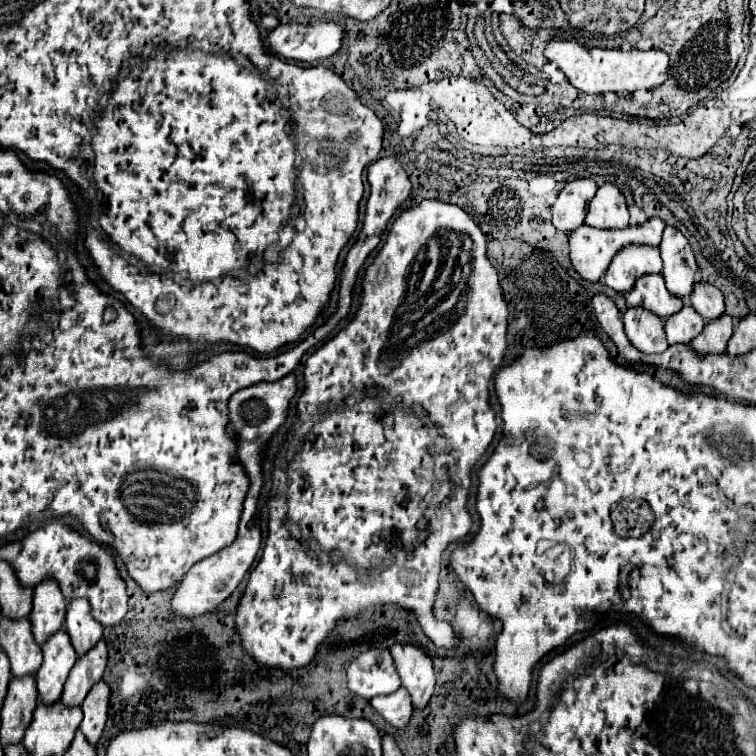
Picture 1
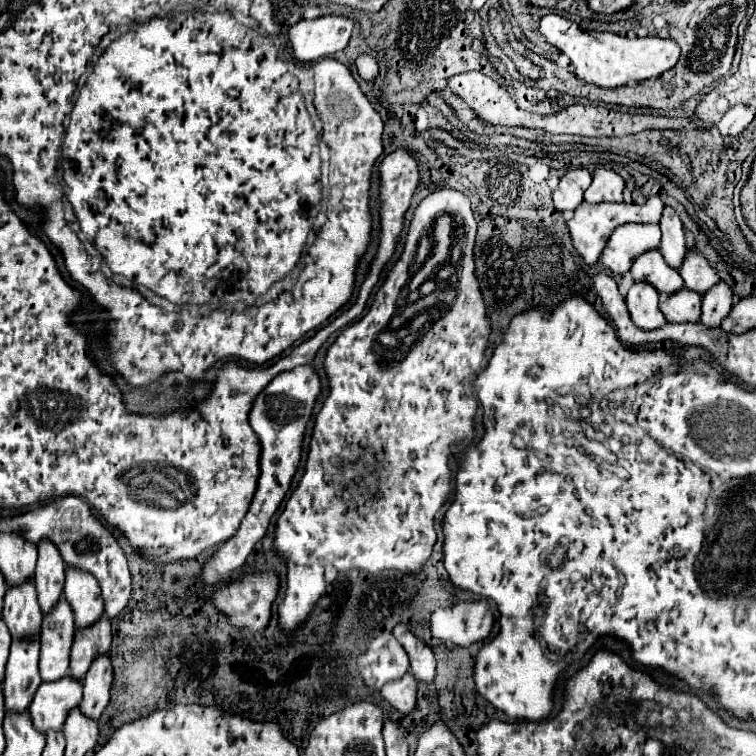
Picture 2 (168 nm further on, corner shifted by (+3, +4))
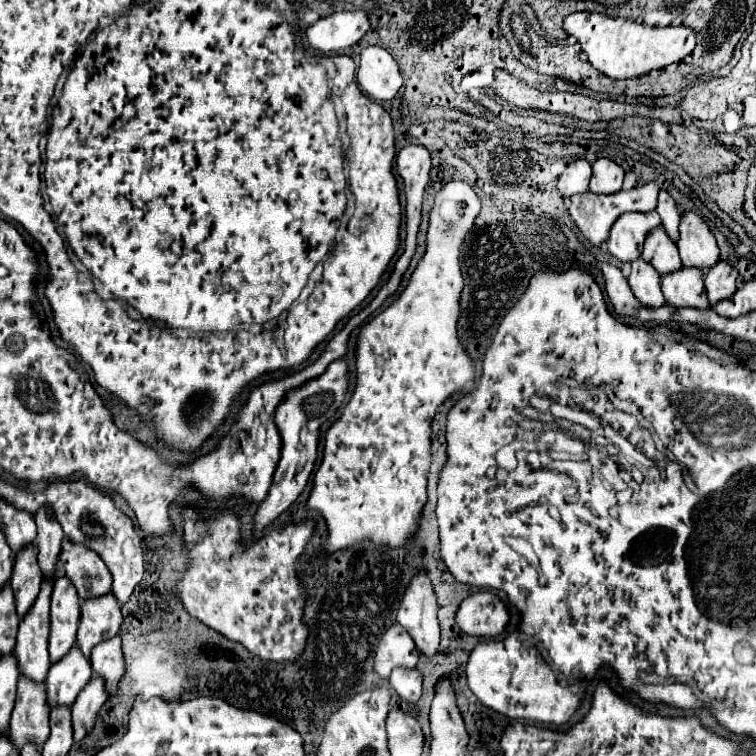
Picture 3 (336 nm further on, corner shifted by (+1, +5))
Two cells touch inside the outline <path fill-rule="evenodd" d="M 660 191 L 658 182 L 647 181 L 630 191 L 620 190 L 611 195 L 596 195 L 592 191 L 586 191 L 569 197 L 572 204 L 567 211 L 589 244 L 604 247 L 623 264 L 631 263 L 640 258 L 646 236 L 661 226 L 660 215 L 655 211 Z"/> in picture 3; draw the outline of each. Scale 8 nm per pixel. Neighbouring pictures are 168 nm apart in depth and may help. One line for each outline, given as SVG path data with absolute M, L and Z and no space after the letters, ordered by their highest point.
M647 181L633 187L630 191L620 190L618 193L612 193L611 195L596 195L592 191L586 191L586 193L569 197L572 204L567 211L571 219L575 221L580 234L589 241L589 244L592 244L593 247L604 247L616 219L624 213L655 211L660 191L661 187L658 182Z
M656 211L624 213L612 225L604 249L623 264L636 261L646 236L660 226L660 215Z

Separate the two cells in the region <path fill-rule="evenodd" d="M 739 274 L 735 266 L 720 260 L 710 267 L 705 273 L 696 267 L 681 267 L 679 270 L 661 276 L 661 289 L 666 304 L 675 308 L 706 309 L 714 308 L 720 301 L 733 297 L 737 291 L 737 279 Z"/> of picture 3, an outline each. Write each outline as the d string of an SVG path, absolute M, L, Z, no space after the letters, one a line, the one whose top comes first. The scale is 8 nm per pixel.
M720 260L703 274L703 281L709 302L709 308L714 308L720 301L733 297L737 291L739 274L735 266Z
M682 266L679 270L661 276L666 304L675 308L709 308L703 274L696 267Z

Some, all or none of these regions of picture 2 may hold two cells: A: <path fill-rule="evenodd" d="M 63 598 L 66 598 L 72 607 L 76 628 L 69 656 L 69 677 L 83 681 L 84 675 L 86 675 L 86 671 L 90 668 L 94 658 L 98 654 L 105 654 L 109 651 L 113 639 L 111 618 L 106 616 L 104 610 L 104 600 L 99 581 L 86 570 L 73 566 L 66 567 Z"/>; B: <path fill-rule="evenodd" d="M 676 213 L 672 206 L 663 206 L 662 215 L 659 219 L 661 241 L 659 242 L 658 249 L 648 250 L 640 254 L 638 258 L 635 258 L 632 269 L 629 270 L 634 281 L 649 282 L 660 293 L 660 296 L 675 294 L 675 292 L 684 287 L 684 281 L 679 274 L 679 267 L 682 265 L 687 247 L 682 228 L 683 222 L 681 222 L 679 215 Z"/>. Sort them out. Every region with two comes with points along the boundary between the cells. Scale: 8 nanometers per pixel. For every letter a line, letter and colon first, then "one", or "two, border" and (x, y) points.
A: two, border (104, 613), (91, 624), (76, 629)
B: two, border (656, 249), (670, 266), (678, 270)

